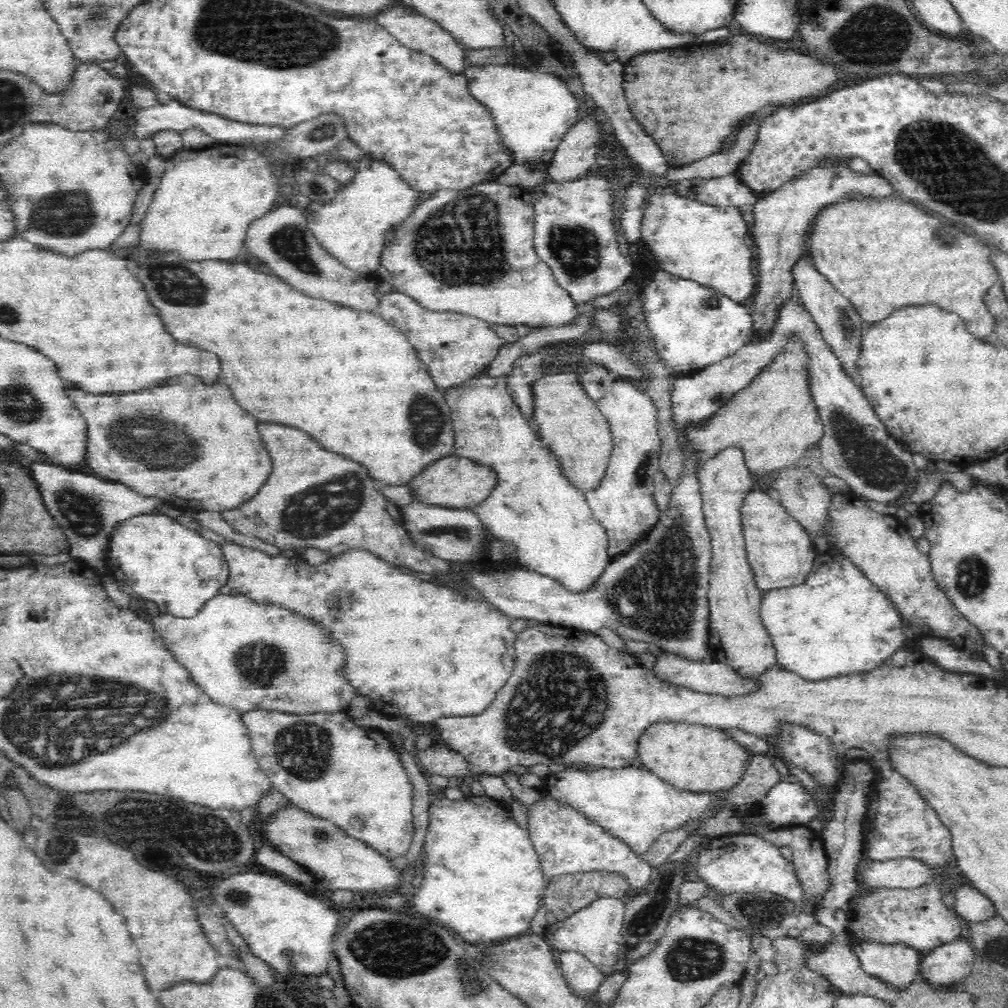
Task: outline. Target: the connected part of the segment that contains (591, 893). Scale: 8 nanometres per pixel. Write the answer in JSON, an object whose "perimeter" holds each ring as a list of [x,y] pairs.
{"perimeter":[[[594,869],[591,871],[562,873],[553,876],[546,882],[543,898],[547,908],[554,913],[559,921],[564,920],[564,917],[570,916],[578,909],[588,906],[593,900],[600,897],[627,900],[629,898],[629,888],[628,879],[622,873]]]}

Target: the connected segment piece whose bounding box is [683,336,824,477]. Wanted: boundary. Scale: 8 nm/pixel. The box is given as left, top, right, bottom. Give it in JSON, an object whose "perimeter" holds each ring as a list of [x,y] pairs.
{"perimeter":[[[792,336],[782,350],[744,387],[741,388],[723,406],[719,412],[704,426],[692,428],[688,434],[684,434],[685,442],[692,441],[694,446],[687,446],[687,449],[698,449],[700,451],[700,462],[703,463],[712,455],[720,452],[720,449],[728,445],[738,445],[744,451],[746,465],[752,474],[764,477],[773,470],[781,469],[783,466],[792,465],[798,458],[802,457],[811,445],[818,445],[824,436],[824,423],[820,421],[818,407],[814,403],[814,397],[810,393],[810,355],[807,346],[797,338]]]}

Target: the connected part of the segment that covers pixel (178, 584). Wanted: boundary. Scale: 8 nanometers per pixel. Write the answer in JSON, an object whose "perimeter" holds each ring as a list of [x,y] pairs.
{"perimeter":[[[140,514],[128,517],[128,520],[119,522],[116,530],[109,536],[105,556],[108,574],[110,576],[114,574],[116,580],[120,580],[120,576],[124,578],[132,576],[136,580],[132,582],[132,590],[142,598],[156,602],[160,613],[168,613],[176,618],[194,616],[200,610],[200,604],[204,604],[204,600],[210,600],[219,594],[220,588],[227,584],[229,575],[229,568],[220,545],[205,537],[202,538],[200,534],[199,531],[181,525],[169,515]]]}

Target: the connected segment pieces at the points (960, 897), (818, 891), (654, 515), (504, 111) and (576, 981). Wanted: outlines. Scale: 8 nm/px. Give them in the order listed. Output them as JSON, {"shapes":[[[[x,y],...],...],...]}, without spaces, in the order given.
{"shapes":[[[[970,884],[956,886],[952,893],[954,895],[955,911],[960,918],[968,922],[980,922],[997,914],[994,903],[980,889]]],[[[794,825],[778,829],[768,829],[767,832],[759,833],[765,842],[769,842],[778,848],[786,848],[792,852],[791,865],[795,872],[797,882],[801,888],[801,902],[805,902],[807,911],[814,911],[818,902],[826,896],[830,888],[828,855],[824,841],[820,833],[808,826]]],[[[616,377],[612,388],[596,403],[608,421],[614,444],[602,483],[588,492],[585,499],[594,518],[605,528],[608,556],[612,560],[632,548],[659,520],[653,476],[660,469],[661,442],[657,433],[656,407],[648,395],[636,390],[633,381]]],[[[467,66],[464,75],[468,78],[470,94],[492,116],[494,128],[501,144],[509,150],[511,162],[528,168],[545,169],[552,162],[556,148],[562,144],[564,136],[578,121],[578,103],[566,85],[554,74],[536,74],[518,66]]],[[[562,951],[560,953],[560,972],[564,975],[568,986],[576,995],[581,997],[592,996],[605,979],[590,960],[576,951]]]]}

